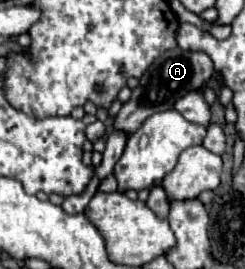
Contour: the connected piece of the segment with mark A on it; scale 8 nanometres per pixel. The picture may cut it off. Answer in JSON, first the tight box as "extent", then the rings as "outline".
{"extent":[114,47,214,133],"outline":[[[176,47],[162,53],[162,57],[158,57],[158,61],[154,61],[154,65],[150,65],[150,69],[140,77],[140,85],[132,91],[130,101],[122,105],[118,117],[114,119],[114,127],[134,133],[150,115],[172,109],[172,105],[180,97],[184,97],[184,93],[202,89],[212,79],[212,75],[214,63],[204,51],[182,51],[180,47]]]}

